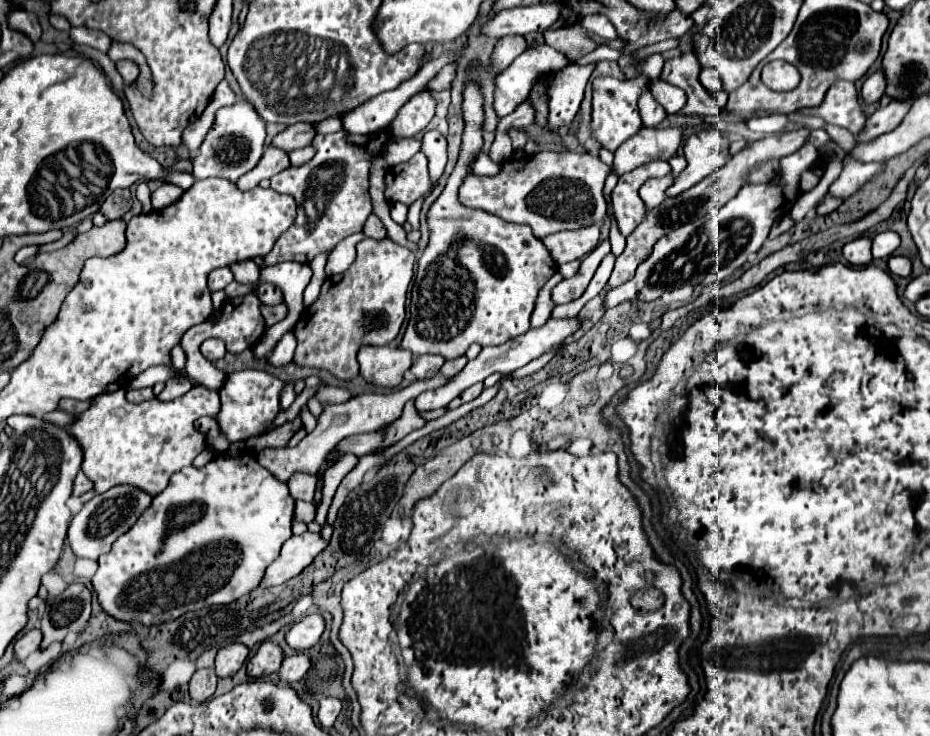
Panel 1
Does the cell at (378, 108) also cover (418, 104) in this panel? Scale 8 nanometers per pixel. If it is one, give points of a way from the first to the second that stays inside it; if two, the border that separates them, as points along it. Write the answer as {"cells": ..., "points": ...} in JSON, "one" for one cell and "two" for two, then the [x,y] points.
{"cells":"two","points":[[386,129],[387,125],[397,116],[399,109],[413,95],[424,90]]}

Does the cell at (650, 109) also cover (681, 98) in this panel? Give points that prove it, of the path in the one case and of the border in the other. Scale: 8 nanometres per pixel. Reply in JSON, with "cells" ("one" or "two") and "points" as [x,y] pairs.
{"cells":"two","points":[[649,86],[651,93],[653,94],[653,97],[665,108],[665,111],[668,114]]}

